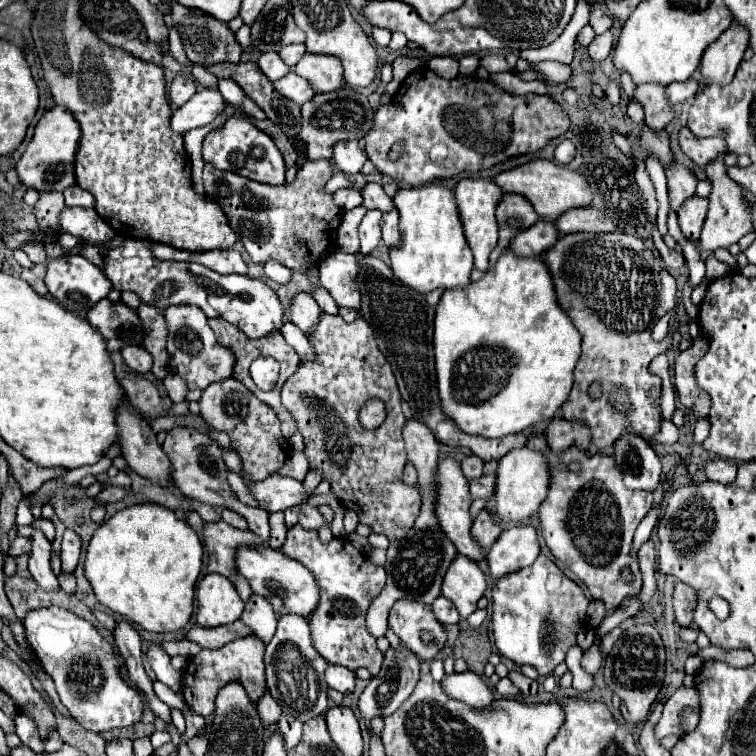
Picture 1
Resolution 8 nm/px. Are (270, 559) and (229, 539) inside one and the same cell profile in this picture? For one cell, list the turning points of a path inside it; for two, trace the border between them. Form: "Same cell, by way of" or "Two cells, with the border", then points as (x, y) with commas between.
Two cells, with the border (254, 593), (251, 590), (249, 583), (239, 574), (239, 572), (236, 571), (234, 551), (235, 548), (238, 548), (240, 546), (261, 545), (264, 543)

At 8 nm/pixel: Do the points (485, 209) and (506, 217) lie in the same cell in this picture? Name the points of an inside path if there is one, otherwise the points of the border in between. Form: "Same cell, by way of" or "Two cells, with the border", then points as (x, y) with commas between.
Two cells, with the border (490, 265), (490, 255), (498, 244), (498, 224), (495, 210), (504, 193)

